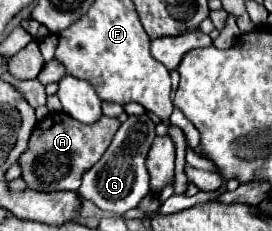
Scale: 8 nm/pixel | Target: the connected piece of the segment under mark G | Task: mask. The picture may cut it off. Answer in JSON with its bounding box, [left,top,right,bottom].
[79,115,155,215]

